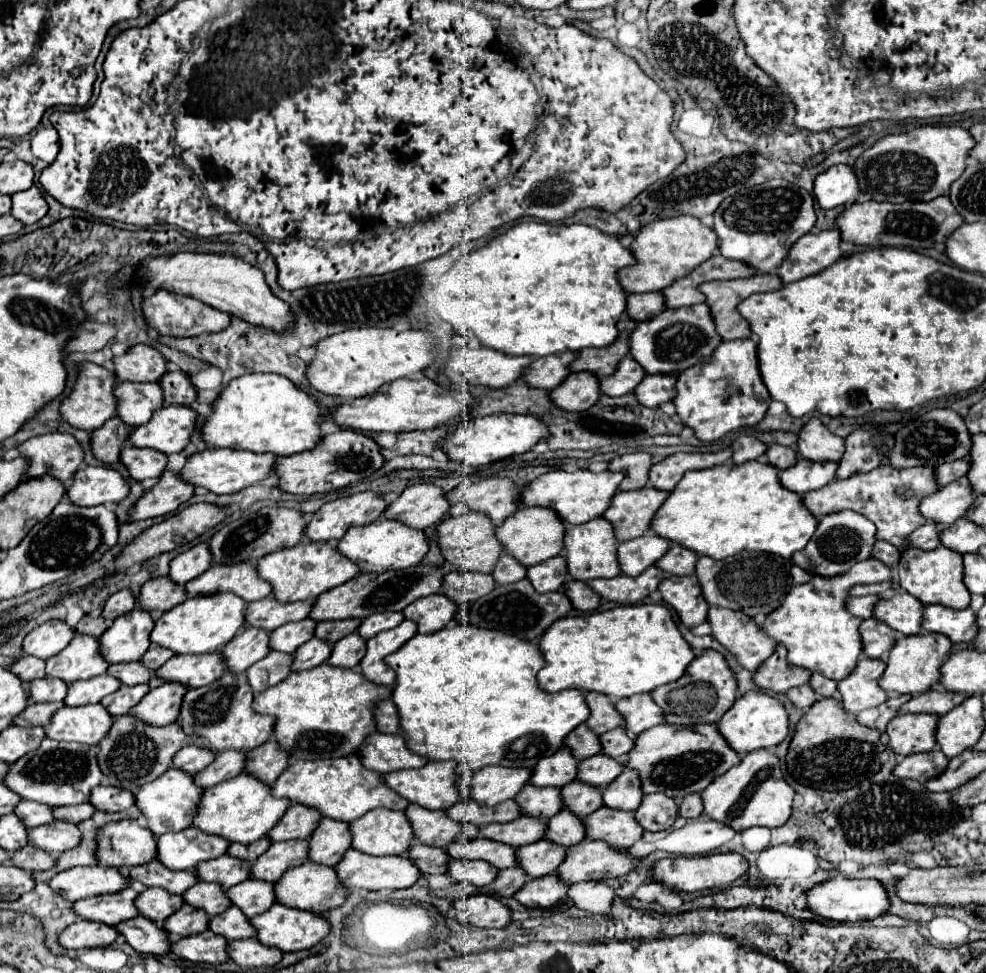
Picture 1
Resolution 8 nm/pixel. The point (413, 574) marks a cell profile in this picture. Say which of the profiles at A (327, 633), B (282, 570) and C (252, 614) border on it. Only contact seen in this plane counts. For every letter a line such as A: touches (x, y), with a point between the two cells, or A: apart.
A: touches (340, 619)
B: touches (336, 585)
C: touches (311, 609)

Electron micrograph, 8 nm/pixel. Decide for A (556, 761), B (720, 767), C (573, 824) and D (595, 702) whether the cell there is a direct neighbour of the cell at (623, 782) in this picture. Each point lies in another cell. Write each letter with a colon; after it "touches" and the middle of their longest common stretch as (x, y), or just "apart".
A: apart
B: touches (639, 778)
C: apart
D: apart

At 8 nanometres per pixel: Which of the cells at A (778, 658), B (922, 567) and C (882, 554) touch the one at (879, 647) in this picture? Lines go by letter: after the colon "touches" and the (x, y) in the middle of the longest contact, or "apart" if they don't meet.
A: apart
B: apart
C: apart

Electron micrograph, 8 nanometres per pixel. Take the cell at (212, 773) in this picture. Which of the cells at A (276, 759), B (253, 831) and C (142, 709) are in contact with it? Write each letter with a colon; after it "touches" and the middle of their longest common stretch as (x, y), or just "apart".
A: touches (244, 761)
B: touches (224, 779)
C: apart

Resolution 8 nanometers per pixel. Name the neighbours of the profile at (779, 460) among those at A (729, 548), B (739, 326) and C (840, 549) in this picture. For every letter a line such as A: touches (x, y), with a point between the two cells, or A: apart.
A: touches (772, 465)
B: apart
C: apart

